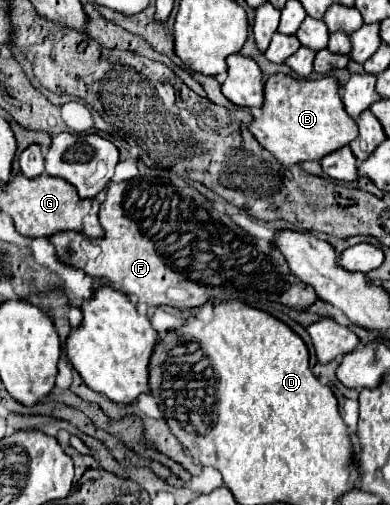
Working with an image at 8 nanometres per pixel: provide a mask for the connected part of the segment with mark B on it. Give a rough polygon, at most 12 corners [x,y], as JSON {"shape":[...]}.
{"shape":[[274,74],[256,140],[284,166],[322,160],[358,124],[332,76]]}

